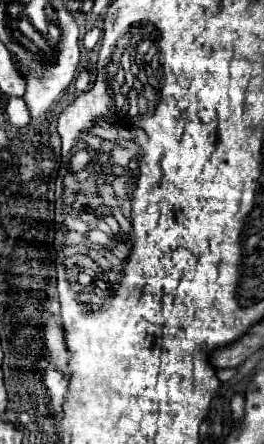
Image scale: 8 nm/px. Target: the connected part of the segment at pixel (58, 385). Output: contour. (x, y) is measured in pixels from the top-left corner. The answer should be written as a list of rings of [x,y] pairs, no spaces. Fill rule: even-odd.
[[[50,365],[47,368],[47,374],[45,374],[45,384],[47,384],[47,388],[49,388],[53,408],[55,408],[57,412],[62,412],[65,394],[68,388],[68,382],[64,378],[64,373],[57,367]]]

